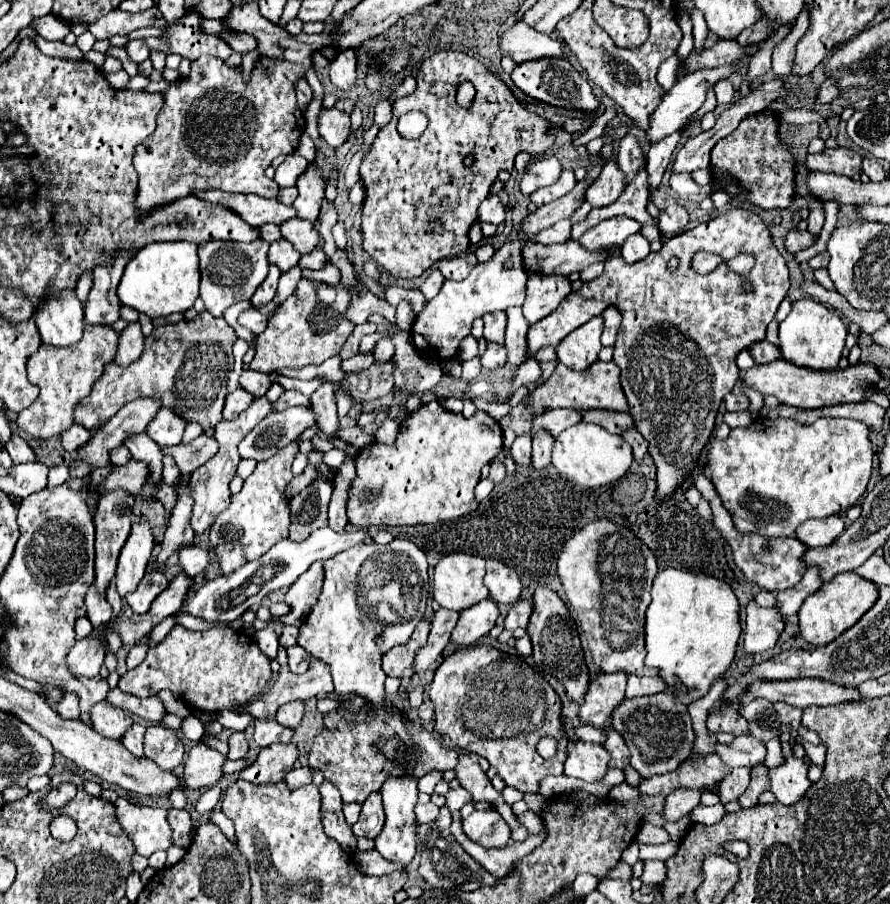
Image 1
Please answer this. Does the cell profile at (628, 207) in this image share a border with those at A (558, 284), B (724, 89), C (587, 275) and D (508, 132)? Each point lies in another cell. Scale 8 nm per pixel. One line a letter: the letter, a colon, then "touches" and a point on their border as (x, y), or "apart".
A: apart
B: apart
C: apart
D: apart

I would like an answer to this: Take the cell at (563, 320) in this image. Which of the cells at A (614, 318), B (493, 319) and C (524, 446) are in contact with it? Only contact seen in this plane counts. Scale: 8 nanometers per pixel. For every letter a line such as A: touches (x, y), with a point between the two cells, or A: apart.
A: touches (621, 318)
B: apart
C: apart

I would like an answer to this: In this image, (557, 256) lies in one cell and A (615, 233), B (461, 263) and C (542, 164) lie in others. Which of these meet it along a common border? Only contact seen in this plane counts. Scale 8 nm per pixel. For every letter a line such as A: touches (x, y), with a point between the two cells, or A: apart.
A: touches (588, 249)
B: apart
C: apart

